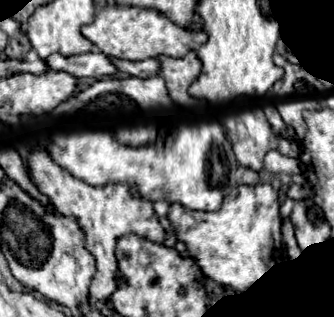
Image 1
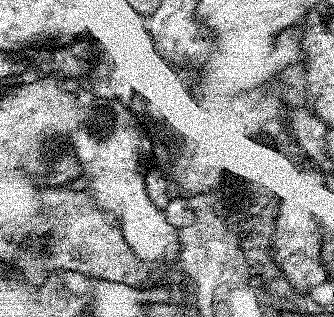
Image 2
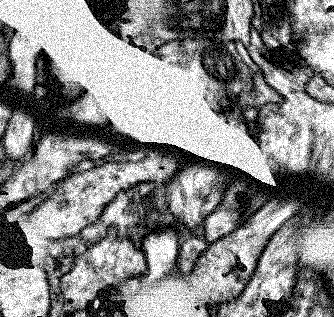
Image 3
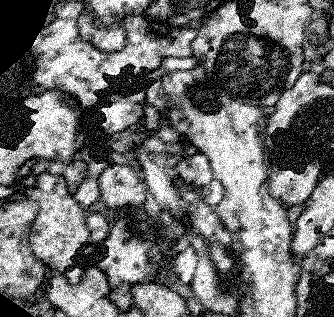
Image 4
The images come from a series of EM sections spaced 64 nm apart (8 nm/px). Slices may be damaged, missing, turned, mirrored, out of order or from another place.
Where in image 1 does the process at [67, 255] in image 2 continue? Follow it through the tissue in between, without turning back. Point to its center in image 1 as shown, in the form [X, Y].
[102, 213]

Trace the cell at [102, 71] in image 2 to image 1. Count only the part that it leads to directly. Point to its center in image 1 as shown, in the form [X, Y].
[247, 134]

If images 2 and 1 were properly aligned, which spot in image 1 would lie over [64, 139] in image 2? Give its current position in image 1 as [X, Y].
[210, 214]

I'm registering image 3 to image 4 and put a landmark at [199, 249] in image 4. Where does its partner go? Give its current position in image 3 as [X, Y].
[119, 182]

